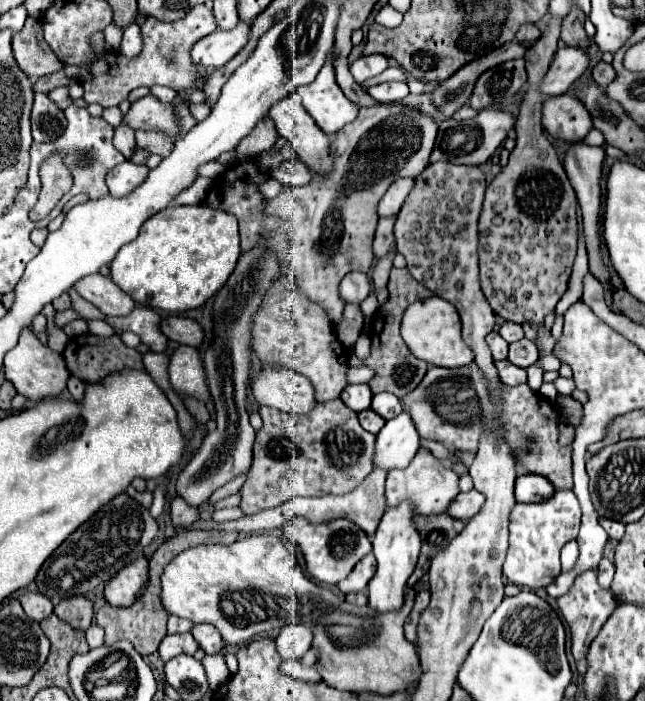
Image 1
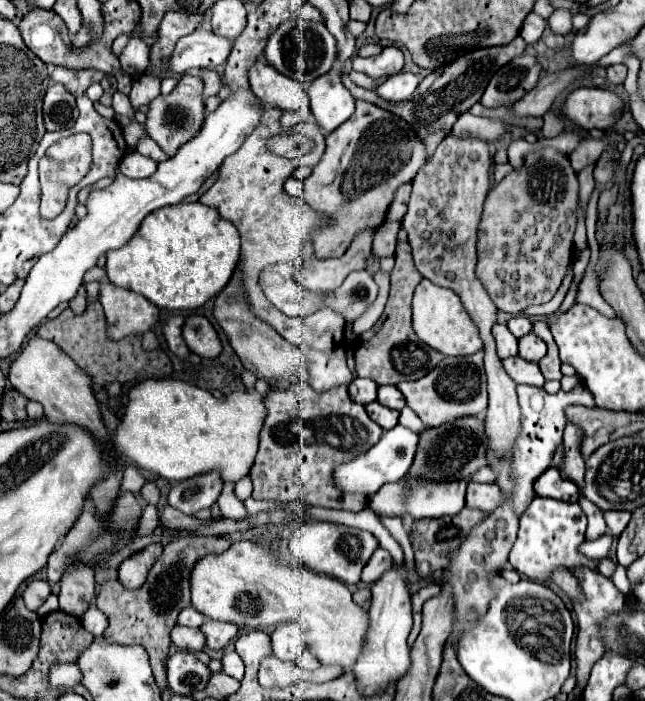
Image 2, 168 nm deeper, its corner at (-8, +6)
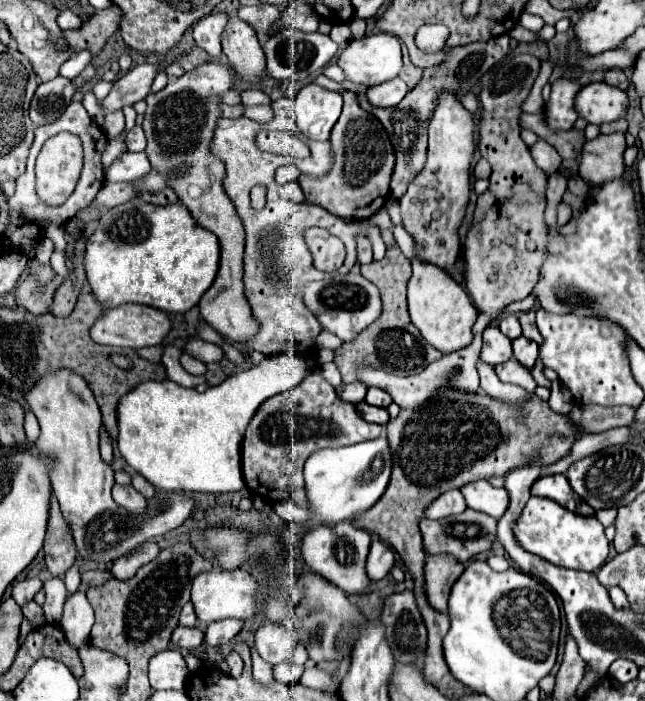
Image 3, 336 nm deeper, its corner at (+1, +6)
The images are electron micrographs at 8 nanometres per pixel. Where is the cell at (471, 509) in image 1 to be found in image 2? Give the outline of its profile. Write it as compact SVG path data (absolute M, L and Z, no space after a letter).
M469 482L467 488L467 506L469 508L479 508L483 512L493 512L501 504L505 504L507 494L497 486L497 484L479 484L479 482Z

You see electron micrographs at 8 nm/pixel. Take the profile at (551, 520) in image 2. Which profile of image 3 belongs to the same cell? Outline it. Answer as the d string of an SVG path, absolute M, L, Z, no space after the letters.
M532 496L512 532L526 552L536 554L556 566L598 572L598 568L608 558L608 540L604 536L604 526L596 520L596 516L580 516L548 498Z

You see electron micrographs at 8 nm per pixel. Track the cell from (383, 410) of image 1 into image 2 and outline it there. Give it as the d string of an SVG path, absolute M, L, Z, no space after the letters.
M379 386L377 402L383 406L389 406L393 410L401 410L405 406L405 398L397 390L397 386Z

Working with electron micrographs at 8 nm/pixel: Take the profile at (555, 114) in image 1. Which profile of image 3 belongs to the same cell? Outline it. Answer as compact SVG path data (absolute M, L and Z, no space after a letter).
M594 82L584 86L574 100L574 108L580 118L590 124L606 124L624 118L628 108L628 96L624 90L606 82Z

